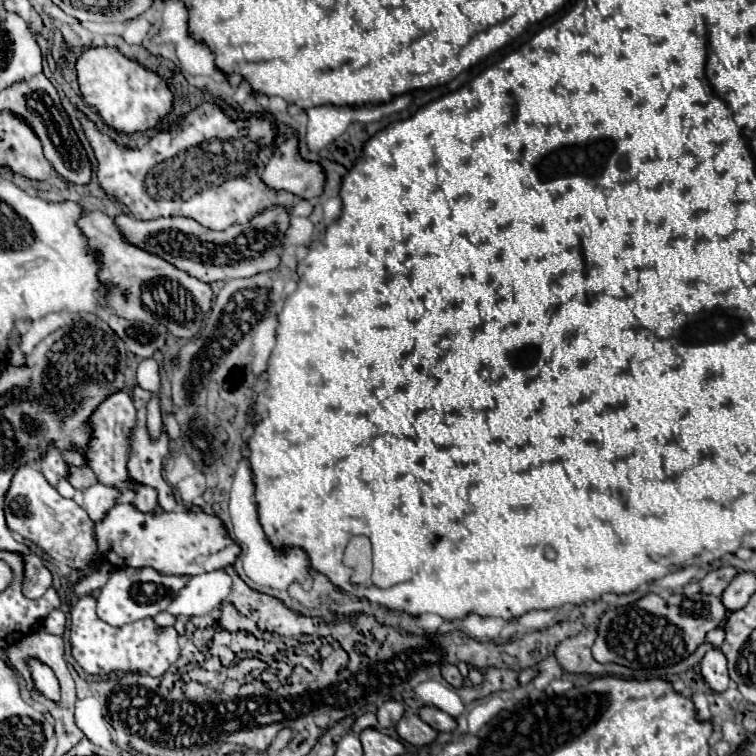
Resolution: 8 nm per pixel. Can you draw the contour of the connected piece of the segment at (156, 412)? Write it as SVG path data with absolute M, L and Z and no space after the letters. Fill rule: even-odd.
M154 397L150 403L148 403L146 429L148 429L150 439L158 439L158 435L162 433L162 421L160 421L160 403L158 403L158 399L156 399L156 397Z

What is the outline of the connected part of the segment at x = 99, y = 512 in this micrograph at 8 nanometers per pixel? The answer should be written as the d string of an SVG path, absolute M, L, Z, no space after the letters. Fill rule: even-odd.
M96 483L96 485L92 485L90 489L84 491L84 511L90 515L90 519L94 523L98 523L106 517L110 507L116 505L120 495L122 495L120 489L116 489L112 485Z

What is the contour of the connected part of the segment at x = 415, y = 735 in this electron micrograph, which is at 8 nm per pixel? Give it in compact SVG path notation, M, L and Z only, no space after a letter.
M404 713L396 725L396 731L404 741L412 745L430 745L436 739L436 731L414 713Z

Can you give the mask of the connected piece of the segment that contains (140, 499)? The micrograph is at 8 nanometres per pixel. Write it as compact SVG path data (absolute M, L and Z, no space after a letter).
M138 485L136 487L136 499L134 505L140 511L154 511L158 507L158 493L154 487L146 487L146 485Z

